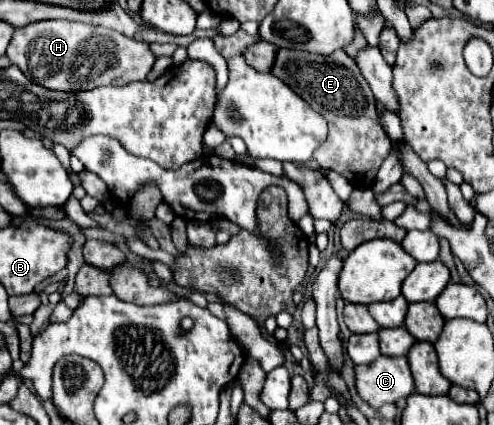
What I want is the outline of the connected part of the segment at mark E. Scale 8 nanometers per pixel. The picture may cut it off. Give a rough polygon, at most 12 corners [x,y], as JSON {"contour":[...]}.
{"contour":[[280,49],[272,75],[330,127],[314,151],[354,187],[388,155],[374,95],[344,51]]}

